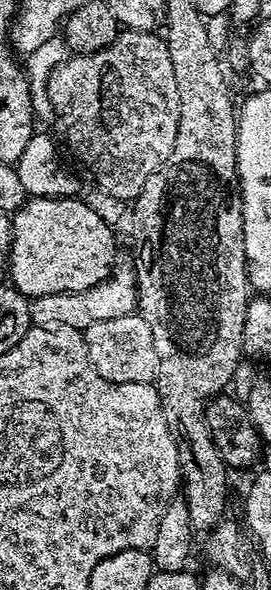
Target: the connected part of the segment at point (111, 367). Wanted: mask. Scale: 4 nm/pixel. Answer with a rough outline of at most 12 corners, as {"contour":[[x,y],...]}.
{"contour":[[137,314],[84,330],[90,365],[113,384],[154,384],[160,370]]}

